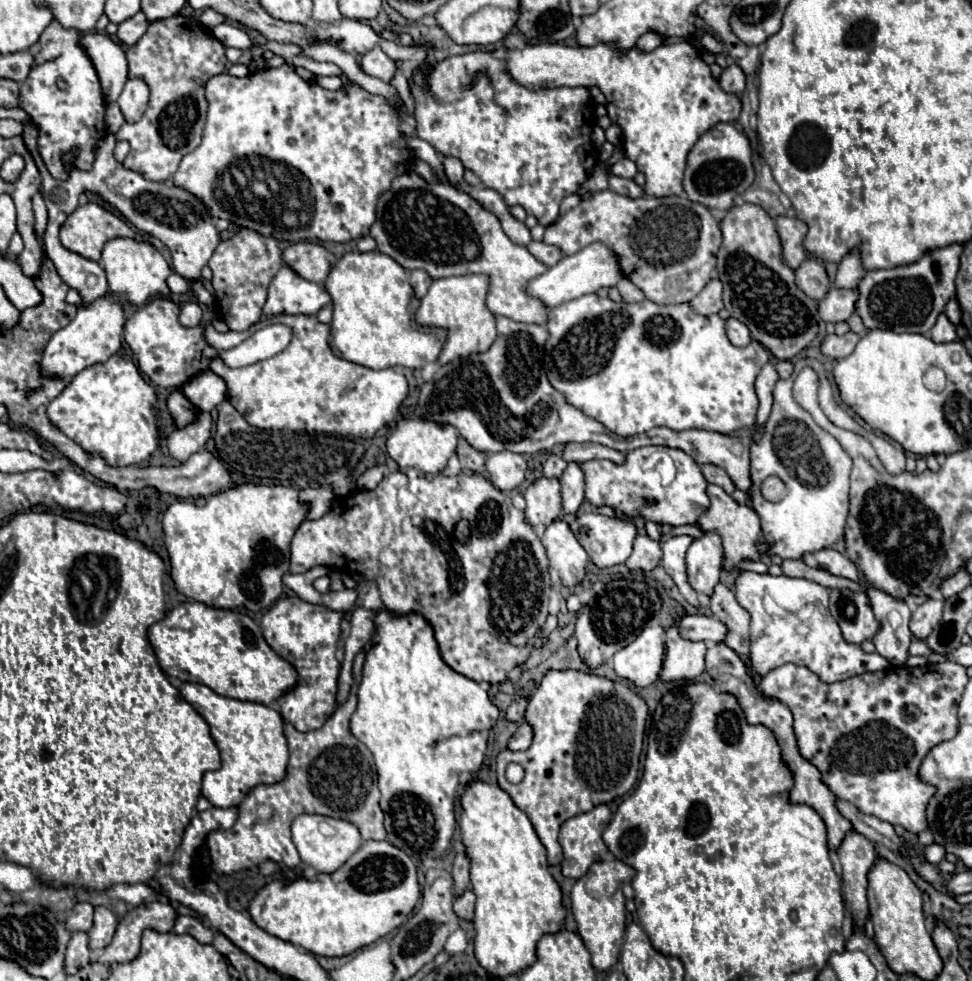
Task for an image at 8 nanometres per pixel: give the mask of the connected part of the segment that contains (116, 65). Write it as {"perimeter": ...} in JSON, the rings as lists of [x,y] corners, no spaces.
{"perimeter":[[[88,32],[80,38],[80,44],[84,44],[84,50],[88,52],[88,58],[92,60],[94,68],[96,68],[96,74],[100,76],[100,86],[104,94],[104,98],[107,102],[115,102],[128,80],[128,62],[126,62],[126,54],[124,50],[120,48],[120,44],[112,42],[106,34],[94,34],[94,32]]]}

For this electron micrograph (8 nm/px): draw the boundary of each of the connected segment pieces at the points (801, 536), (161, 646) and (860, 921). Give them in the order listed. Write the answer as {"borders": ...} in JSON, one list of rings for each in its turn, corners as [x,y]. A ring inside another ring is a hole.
{"borders":[[[[792,378],[778,380],[774,386],[774,406],[766,428],[756,442],[750,444],[752,460],[752,506],[762,520],[764,540],[770,542],[768,554],[778,554],[780,558],[802,558],[804,552],[818,552],[832,546],[844,534],[848,518],[848,476],[852,468],[852,458],[842,450],[838,440],[824,432],[812,420],[806,410],[796,404],[792,396]],[[810,434],[814,444],[810,442]],[[812,460],[826,462],[828,470],[814,470]],[[768,476],[778,476],[786,490],[780,502],[768,502],[760,486]]],[[[184,602],[148,628],[148,642],[164,674],[182,682],[200,682],[216,694],[270,704],[296,684],[296,670],[264,640],[260,626],[240,610]]],[[[852,830],[844,838],[838,856],[844,868],[842,874],[844,904],[850,910],[854,928],[862,930],[868,920],[866,888],[868,888],[868,872],[876,860],[876,850],[866,836]]]]}

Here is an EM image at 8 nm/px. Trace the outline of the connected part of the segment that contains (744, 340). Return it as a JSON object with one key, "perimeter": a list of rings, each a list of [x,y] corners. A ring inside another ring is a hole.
{"perimeter":[[[736,318],[726,320],[726,336],[734,346],[746,346],[746,344],[752,342],[752,336],[750,336],[748,328]]]}

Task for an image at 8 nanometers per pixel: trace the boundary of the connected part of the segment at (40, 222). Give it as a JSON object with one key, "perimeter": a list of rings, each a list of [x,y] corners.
{"perimeter":[[[34,194],[32,204],[34,204],[34,214],[36,214],[36,232],[42,236],[46,222],[48,222],[48,212],[46,212],[46,204],[42,200],[42,194]]]}

